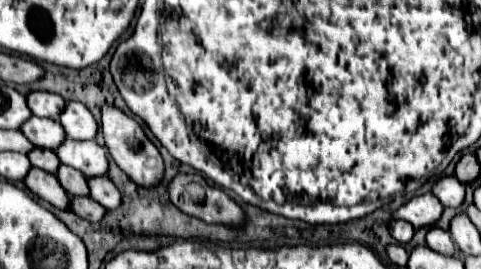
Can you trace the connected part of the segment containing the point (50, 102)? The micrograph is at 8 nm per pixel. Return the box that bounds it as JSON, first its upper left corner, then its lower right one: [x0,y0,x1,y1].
[28,92,66,118]

